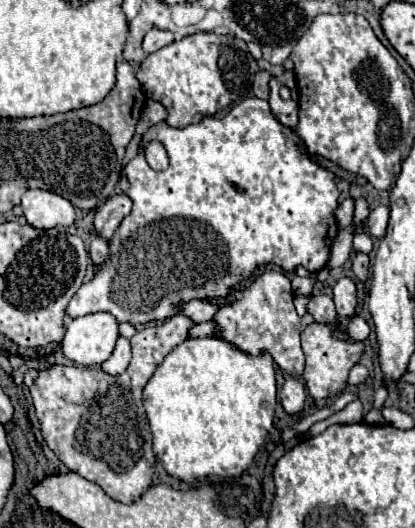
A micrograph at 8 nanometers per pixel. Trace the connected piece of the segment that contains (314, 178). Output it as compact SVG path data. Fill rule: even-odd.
M246 97L241 100L238 105L234 105L230 109L230 113L226 113L224 117L216 118L215 116L208 116L202 119L202 123L196 123L196 125L188 125L184 129L174 129L170 127L166 121L158 123L158 125L152 125L144 135L142 135L142 141L138 145L138 155L124 167L124 173L130 181L130 189L128 189L128 197L132 199L132 213L122 221L122 225L118 227L118 231L114 233L114 237L110 239L110 257L108 257L108 263L104 263L104 267L100 269L98 275L94 275L94 279L86 285L82 285L76 295L70 299L68 307L66 307L66 315L68 317L80 317L80 315L88 315L88 313L96 313L96 311L108 311L112 313L118 323L122 321L128 321L132 325L140 325L140 323L148 323L148 321L162 321L166 317L172 317L178 313L178 299L180 301L190 301L190 299L206 299L208 295L224 295L224 291L232 289L240 277L246 277L246 275L252 275L258 267L266 267L266 265L274 265L274 267L280 267L284 273L292 273L296 265L304 265L310 273L316 273L320 271L322 267L326 267L328 259L330 259L330 247L332 247L332 241L338 233L338 225L336 225L336 219L334 219L334 211L338 207L338 187L336 187L336 175L324 167L320 167L318 163L314 163L308 155L304 155L306 147L304 143L300 143L300 137L286 125L282 125L270 111L270 105L268 101L264 99L258 99L258 97ZM244 139L260 139L260 143L264 143L264 147L272 147L272 143L276 143L276 147L272 147L272 183L276 183L276 171L280 171L280 175L288 175L288 179L284 179L284 183L288 183L288 195L268 195L268 191L256 191L252 187L252 183L244 183L244 189L238 189L228 177L226 177L226 169L222 167L222 155L224 153L236 153L236 143L244 143ZM150 141L160 141L166 151L168 151L168 157L170 157L170 165L166 171L154 171L150 169L150 165L146 163L144 159L144 147L146 143Z

